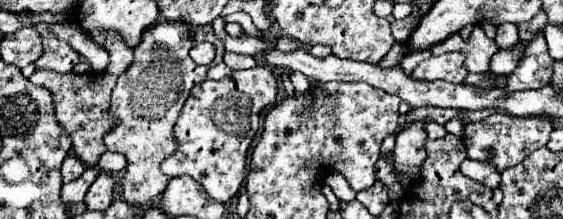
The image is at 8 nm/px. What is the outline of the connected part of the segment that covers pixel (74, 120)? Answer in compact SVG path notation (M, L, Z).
M35 70L29 80L33 84L45 86L53 94L57 120L73 138L73 154L87 166L95 166L99 158L107 152L103 136L117 124L115 116L109 114L109 98L115 88L117 78L109 72L89 72L89 74L59 74L51 70Z

